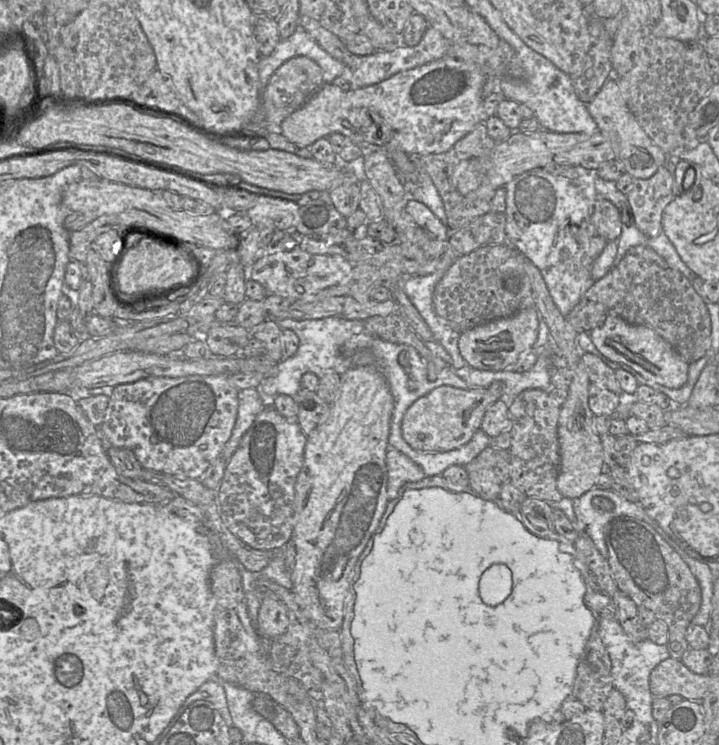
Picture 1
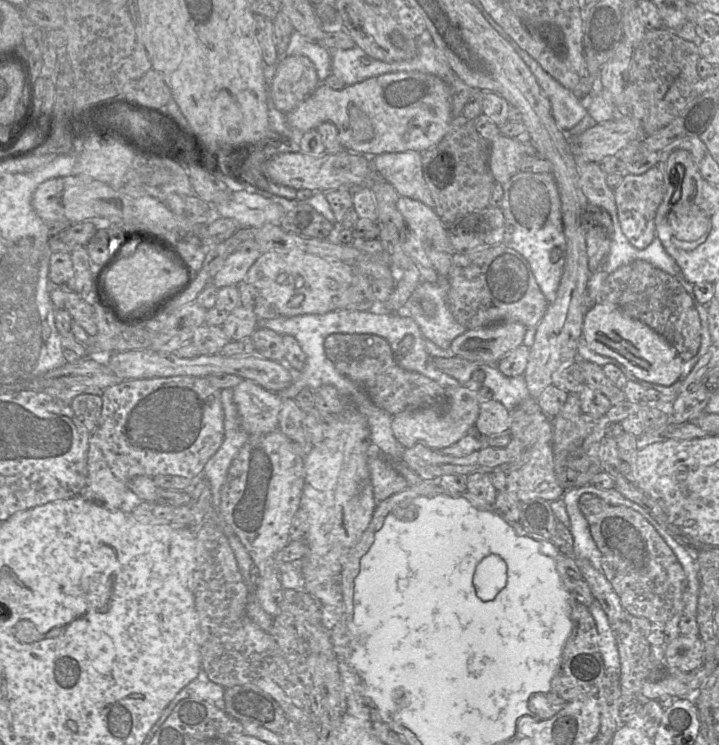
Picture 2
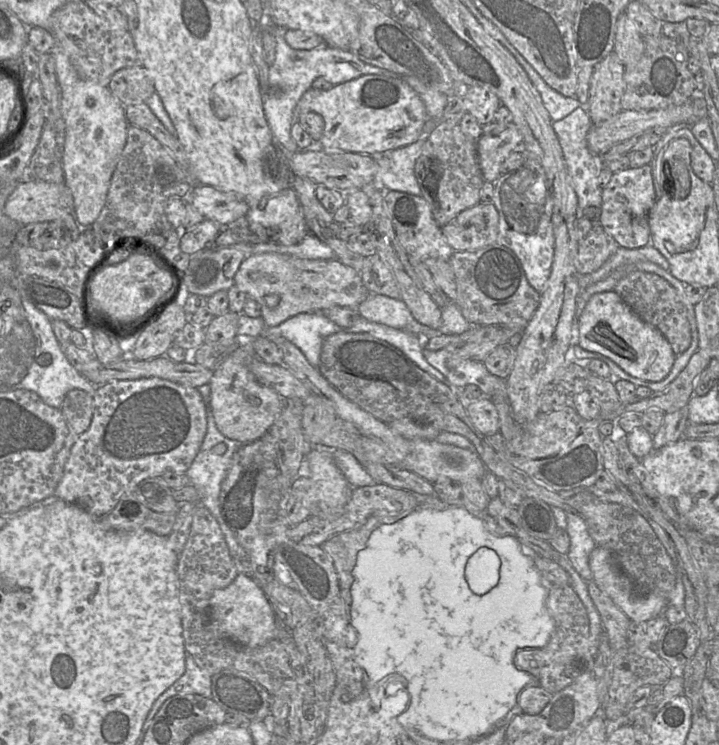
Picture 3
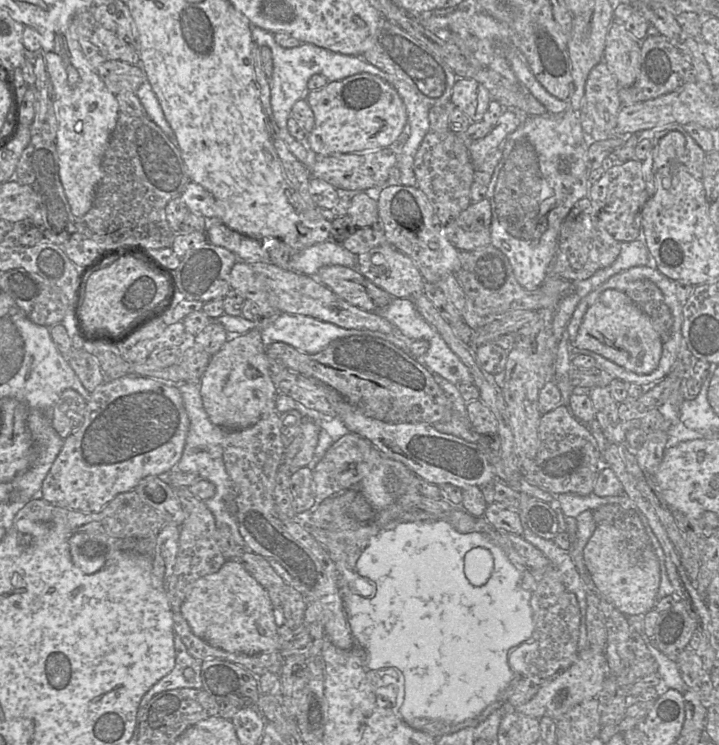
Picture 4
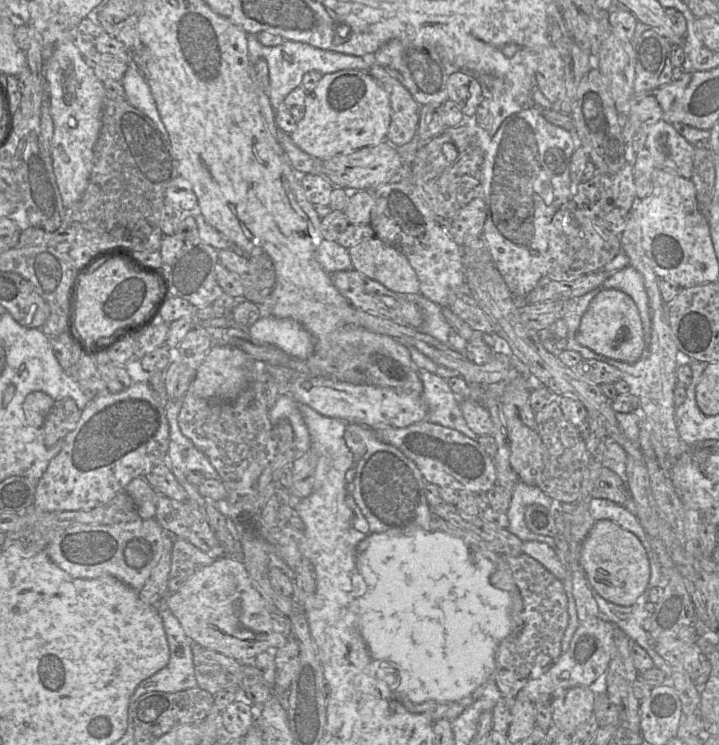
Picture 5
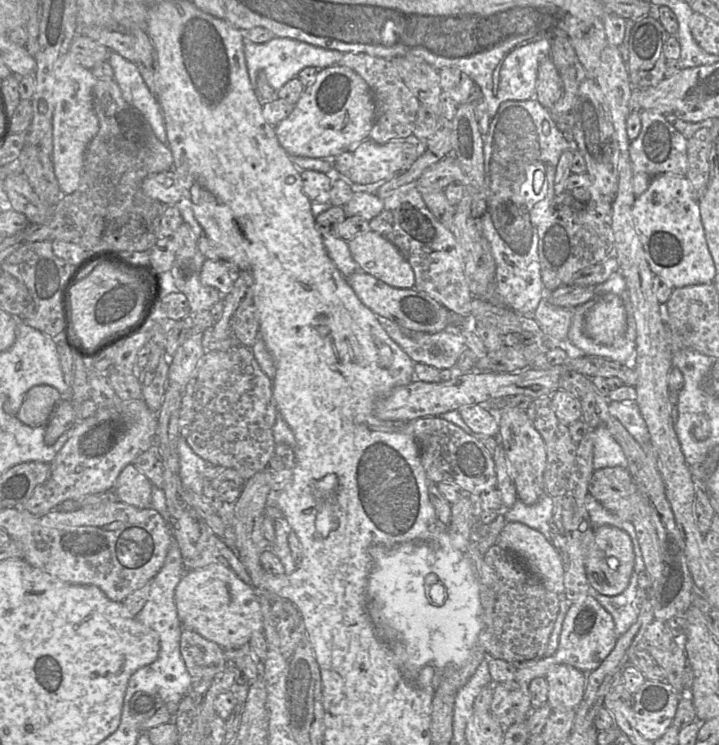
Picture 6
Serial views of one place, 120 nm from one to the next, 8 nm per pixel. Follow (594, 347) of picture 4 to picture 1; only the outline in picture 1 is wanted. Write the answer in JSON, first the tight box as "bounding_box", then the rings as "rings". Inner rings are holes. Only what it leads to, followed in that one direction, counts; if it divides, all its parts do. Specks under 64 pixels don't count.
{"bounding_box":[589,317,689,389],"rings":[[[608,317],[601,326],[591,330],[589,336],[599,351],[600,357],[605,357],[612,362],[621,364],[622,369],[632,374],[635,378],[636,376],[642,376],[647,380],[670,389],[680,388],[687,380],[689,364],[651,327],[646,325],[632,325],[619,317]]]}

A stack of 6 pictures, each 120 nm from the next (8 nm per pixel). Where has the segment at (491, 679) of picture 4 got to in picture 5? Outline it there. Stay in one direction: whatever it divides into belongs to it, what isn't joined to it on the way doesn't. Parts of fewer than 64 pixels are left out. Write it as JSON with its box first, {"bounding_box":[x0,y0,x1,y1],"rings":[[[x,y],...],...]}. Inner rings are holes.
{"bounding_box":[355,529,512,703],"rings":[[[408,529],[402,534],[373,533],[366,540],[368,545],[365,550],[356,556],[362,585],[360,586],[360,597],[355,600],[355,613],[358,618],[359,632],[373,658],[371,675],[383,680],[399,700],[407,698],[413,703],[456,702],[473,694],[486,682],[492,680],[494,673],[499,668],[495,659],[497,647],[512,631],[511,594],[508,591],[495,588],[490,583],[490,576],[497,570],[497,564],[484,557],[478,547],[470,547],[462,539],[442,531]]]}

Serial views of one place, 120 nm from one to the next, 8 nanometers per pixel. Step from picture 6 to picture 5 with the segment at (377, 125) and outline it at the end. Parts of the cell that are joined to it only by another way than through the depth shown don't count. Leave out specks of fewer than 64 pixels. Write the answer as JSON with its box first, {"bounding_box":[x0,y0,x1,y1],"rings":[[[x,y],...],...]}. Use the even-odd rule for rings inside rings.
{"bounding_box":[369,63,420,145],"rings":[[[373,63],[369,74],[389,95],[391,122],[386,136],[387,141],[395,145],[407,144],[417,133],[420,105],[410,92],[382,66]]]}

